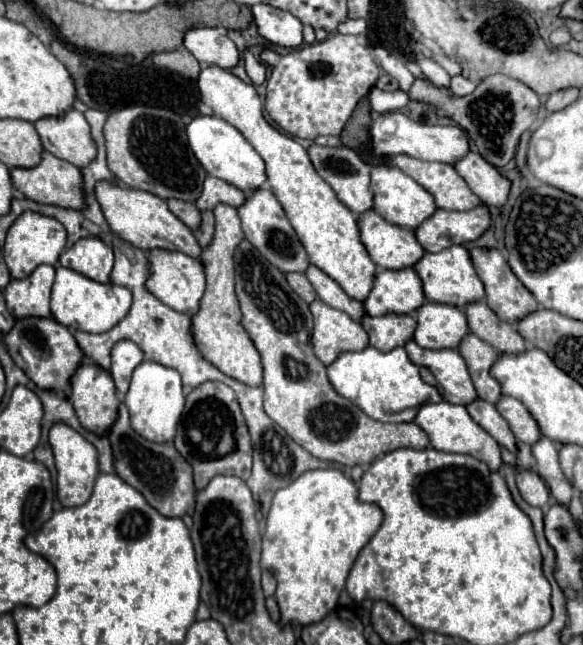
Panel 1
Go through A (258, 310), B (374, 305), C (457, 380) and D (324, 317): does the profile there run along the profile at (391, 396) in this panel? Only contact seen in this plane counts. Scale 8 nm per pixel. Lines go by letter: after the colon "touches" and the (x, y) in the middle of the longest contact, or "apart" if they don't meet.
A: touches (358, 406)
B: apart
C: touches (409, 357)
D: touches (346, 351)

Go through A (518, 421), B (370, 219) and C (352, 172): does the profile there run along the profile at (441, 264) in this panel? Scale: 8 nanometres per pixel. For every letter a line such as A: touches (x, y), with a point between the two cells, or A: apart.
A: apart
B: touches (420, 258)
C: apart

